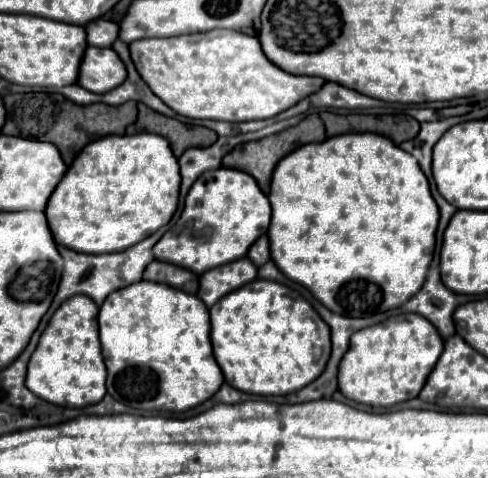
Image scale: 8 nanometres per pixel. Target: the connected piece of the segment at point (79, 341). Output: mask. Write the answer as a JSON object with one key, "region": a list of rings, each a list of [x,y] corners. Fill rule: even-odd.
{"region":[[[71,297],[53,313],[29,361],[25,385],[31,393],[63,407],[87,407],[105,397],[107,369],[97,333],[97,311],[89,297]]]}

